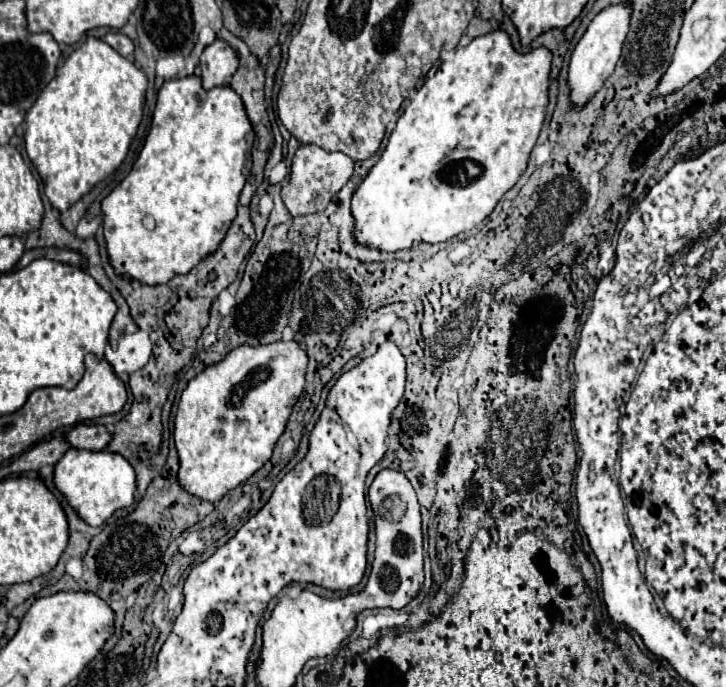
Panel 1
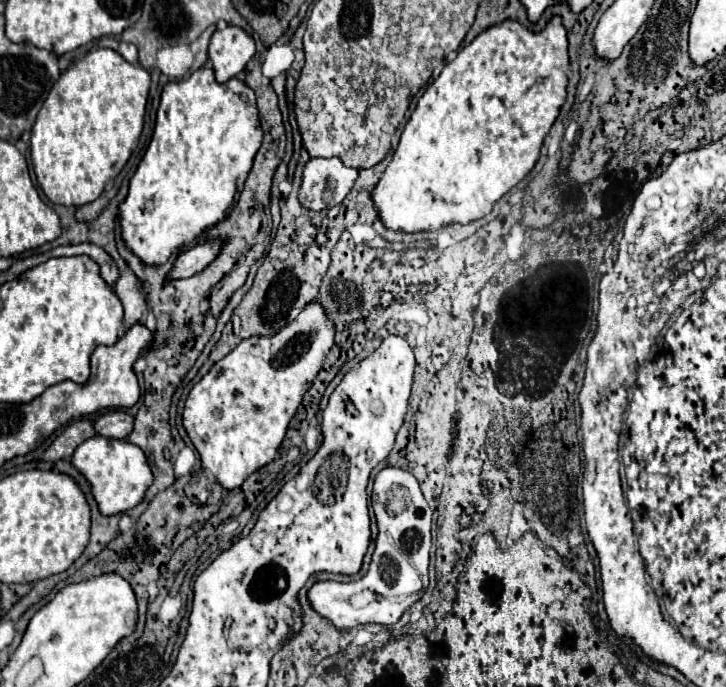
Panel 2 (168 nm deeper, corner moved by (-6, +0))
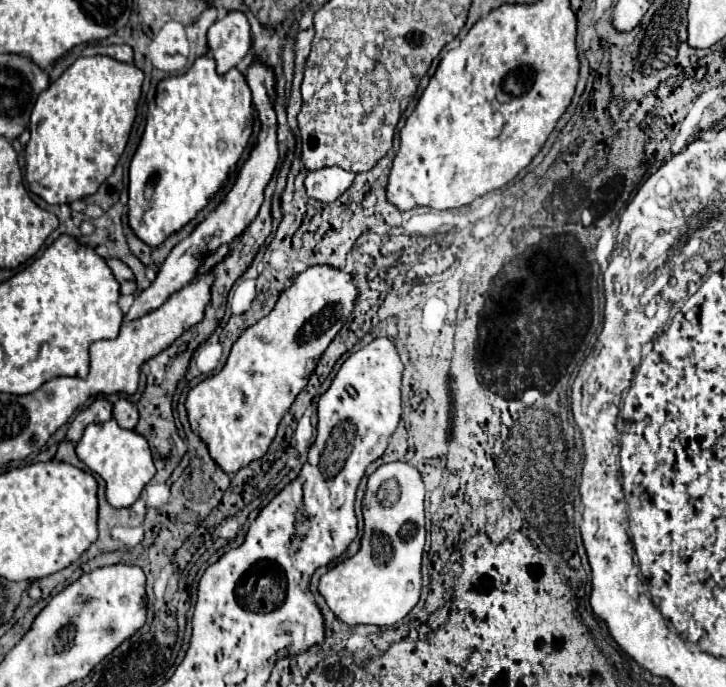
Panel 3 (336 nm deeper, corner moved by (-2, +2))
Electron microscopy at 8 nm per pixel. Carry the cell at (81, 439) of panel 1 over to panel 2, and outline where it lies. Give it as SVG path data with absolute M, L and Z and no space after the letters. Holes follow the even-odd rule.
M115 410L115 412L107 412L101 418L97 418L95 422L95 430L101 436L107 438L127 438L133 430L133 416L129 416L123 410Z

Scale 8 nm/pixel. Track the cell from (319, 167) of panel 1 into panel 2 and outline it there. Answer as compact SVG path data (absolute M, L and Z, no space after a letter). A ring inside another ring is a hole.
M311 158L303 172L303 184L299 190L299 202L309 210L323 210L343 202L357 180L357 170L347 168L339 158Z

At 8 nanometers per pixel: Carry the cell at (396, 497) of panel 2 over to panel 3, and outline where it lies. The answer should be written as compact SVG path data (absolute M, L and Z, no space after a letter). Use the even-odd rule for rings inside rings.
M389 462L379 466L367 482L363 498L363 518L365 530L361 540L361 550L353 556L331 568L319 580L319 594L325 598L327 606L335 616L349 624L375 624L375 626L393 626L401 622L413 606L419 602L421 594L421 558L425 546L425 488L419 472L407 462Z

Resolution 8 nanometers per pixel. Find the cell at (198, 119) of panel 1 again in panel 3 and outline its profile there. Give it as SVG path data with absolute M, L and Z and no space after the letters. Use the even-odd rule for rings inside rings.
M229 12L223 20L217 20L209 32L207 32L207 44L213 54L213 58L201 56L195 60L195 64L185 72L171 78L165 78L157 86L155 96L155 108L149 108L145 132L141 138L141 144L131 160L129 168L129 226L135 232L139 240L143 240L147 246L157 248L161 246L171 234L179 232L185 224L189 224L211 200L211 196L217 194L223 180L229 176L231 170L235 170L243 150L249 144L249 138L253 134L253 100L251 90L245 82L245 76L235 68L245 54L251 48L251 28L243 12Z

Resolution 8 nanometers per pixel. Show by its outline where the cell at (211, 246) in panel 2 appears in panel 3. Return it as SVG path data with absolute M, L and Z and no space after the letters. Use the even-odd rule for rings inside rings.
M253 62L249 66L249 72L247 72L247 82L249 82L249 88L253 92L253 104L259 112L259 118L261 118L261 132L259 132L259 138L257 138L257 144L249 156L249 160L243 164L243 168L239 170L239 176L237 176L237 182L235 186L231 188L231 192L227 194L225 202L221 206L217 206L185 240L181 240L173 250L171 254L167 256L167 260L163 262L163 266L159 268L157 272L157 278L151 282L151 286L147 290L143 290L139 296L135 296L135 302L133 306L129 308L127 312L127 318L129 320L135 320L143 314L147 314L149 310L155 310L159 308L163 302L167 302L175 292L179 292L183 286L187 286L195 276L197 272L203 268L207 256L215 254L221 246L229 246L237 236L241 236L249 224L255 220L259 208L261 208L261 202L263 202L263 190L265 186L269 184L271 176L273 176L273 170L277 166L277 160L279 160L279 152L277 152L277 122L275 122L275 110L273 110L273 96L275 96L275 76L271 74L269 68L263 66L263 62Z

